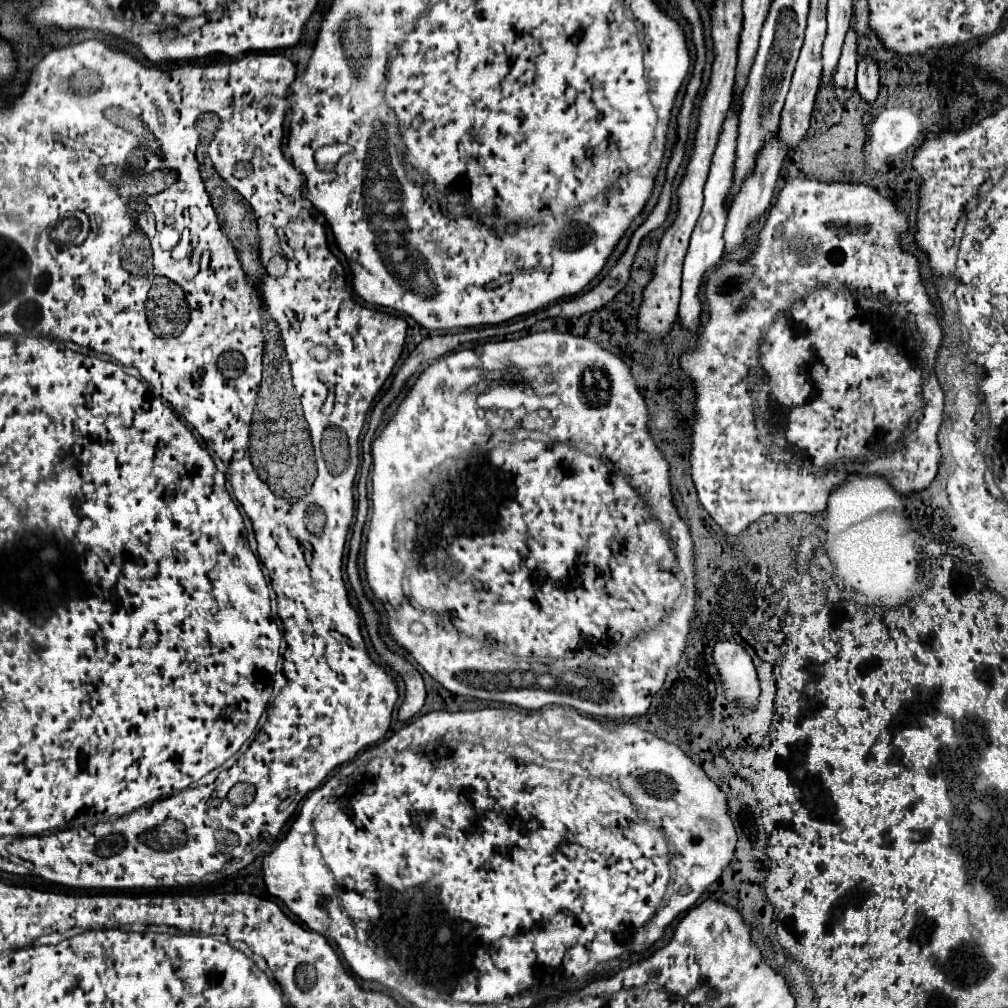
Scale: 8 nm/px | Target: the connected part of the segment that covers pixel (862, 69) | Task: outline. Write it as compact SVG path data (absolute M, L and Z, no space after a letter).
M868 60L858 62L858 74L856 74L856 90L860 96L868 102L876 100L878 96L878 66Z

